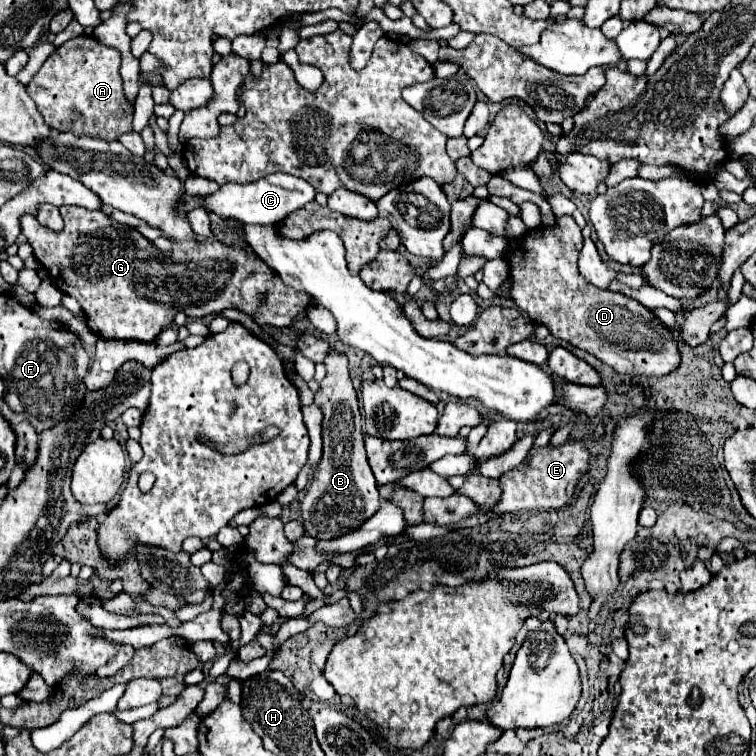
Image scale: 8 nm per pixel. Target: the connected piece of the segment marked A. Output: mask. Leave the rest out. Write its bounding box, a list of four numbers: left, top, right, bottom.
[27,34,133,140]

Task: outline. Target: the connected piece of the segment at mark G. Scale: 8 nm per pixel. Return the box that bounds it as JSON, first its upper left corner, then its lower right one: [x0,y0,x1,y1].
[21,208,311,342]

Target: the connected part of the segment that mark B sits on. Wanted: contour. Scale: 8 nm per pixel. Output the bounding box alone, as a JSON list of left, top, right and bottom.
[301,348,381,540]

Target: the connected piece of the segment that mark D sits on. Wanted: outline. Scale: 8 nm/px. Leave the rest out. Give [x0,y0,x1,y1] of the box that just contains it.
[503,216,681,376]

